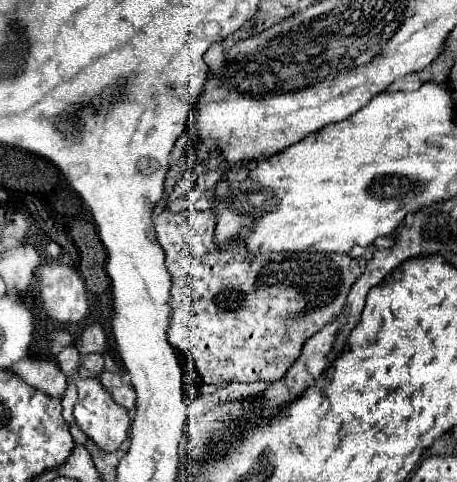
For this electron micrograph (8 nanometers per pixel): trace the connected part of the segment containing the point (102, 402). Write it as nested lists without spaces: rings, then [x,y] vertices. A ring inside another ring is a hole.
[[[84,378],[76,382],[78,386],[78,400],[74,404],[74,418],[78,428],[94,440],[94,444],[104,450],[104,452],[114,452],[120,448],[120,444],[128,438],[128,428],[130,428],[130,414],[124,406],[116,404],[110,394],[102,388],[102,384],[96,378]]]

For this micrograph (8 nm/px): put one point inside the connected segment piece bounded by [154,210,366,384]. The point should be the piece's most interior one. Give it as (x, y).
(242, 318)

